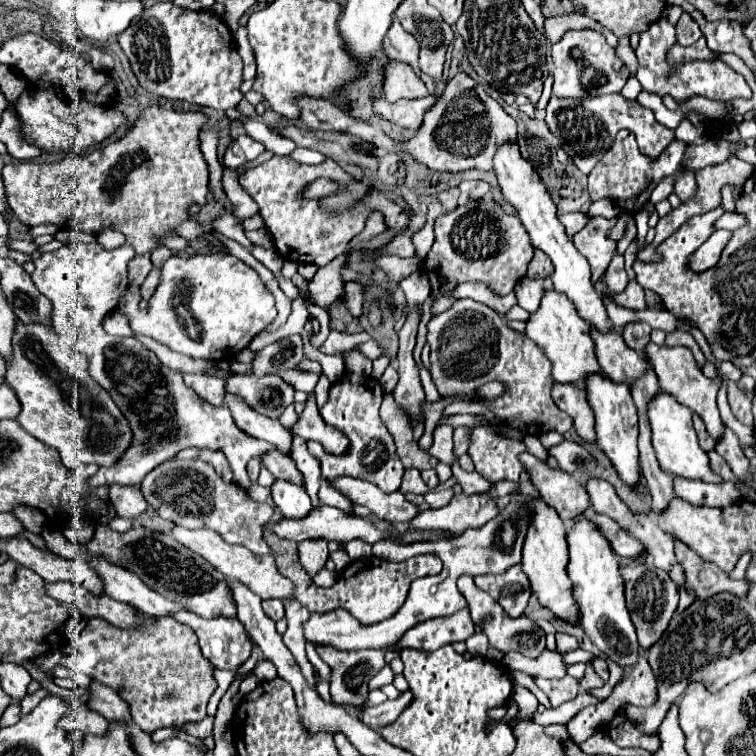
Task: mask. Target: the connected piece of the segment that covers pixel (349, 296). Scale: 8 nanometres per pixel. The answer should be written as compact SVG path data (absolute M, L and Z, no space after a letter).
M347 282L345 284L345 296L343 296L341 302L347 306L347 310L353 316L365 314L365 310L363 310L363 302L365 302L365 298L363 298L363 286L357 284L357 282Z

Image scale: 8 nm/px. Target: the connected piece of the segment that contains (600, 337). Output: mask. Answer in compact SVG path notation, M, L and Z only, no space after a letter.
M595 328L591 330L593 342L595 342L595 352L597 360L601 364L601 372L611 378L613 382L623 382L631 386L635 380L647 374L647 358L631 350L623 338L617 332L601 334Z

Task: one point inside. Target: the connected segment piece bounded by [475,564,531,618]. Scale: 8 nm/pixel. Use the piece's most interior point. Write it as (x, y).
(511, 589)

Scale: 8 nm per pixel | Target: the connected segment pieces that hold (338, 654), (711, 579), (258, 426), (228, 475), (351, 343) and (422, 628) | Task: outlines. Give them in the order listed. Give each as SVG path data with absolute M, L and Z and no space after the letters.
M317 646L319 656L331 666L331 700L333 704L361 706L365 696L359 690L362 662L385 662L385 650L340 651L331 646Z
M675 540L675 554L685 568L687 588L695 590L699 600L705 600L719 592L747 596L747 588L749 588L747 580L731 580L721 568L715 568L715 564L705 562L697 552L687 548L687 544L683 544L681 540Z
M229 392L225 394L225 404L231 410L235 424L243 432L247 432L253 438L259 438L259 440L265 440L265 442L273 444L281 454L287 454L287 456L291 454L291 438L293 436L287 428L281 426L279 420L257 414L243 400L239 400L237 396L233 396Z
M199 450L201 452L201 460L205 460L205 462L209 462L215 470L217 470L217 474L221 476L221 478L225 478L225 480L233 480L233 472L231 472L231 468L229 468L229 462L227 462L227 458L221 454L221 452L209 452L209 450Z
M331 330L327 340L323 342L323 346L319 348L323 354L339 354L345 350L353 350L357 344L371 340L371 336L367 332L359 332L359 334L347 334L347 332L335 332Z
M463 608L453 616L433 618L413 626L403 638L399 638L399 642L395 642L389 648L395 652L403 652L407 648L435 652L445 644L467 640L473 632L475 632L475 624L469 616L469 608Z

